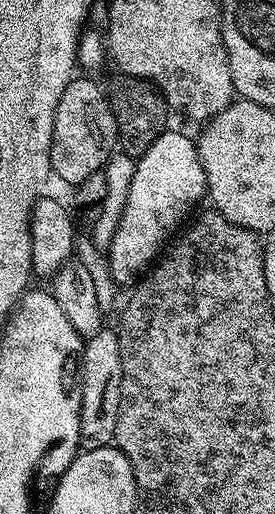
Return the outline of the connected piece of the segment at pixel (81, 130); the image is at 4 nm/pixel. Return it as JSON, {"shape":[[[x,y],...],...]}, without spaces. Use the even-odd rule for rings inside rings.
{"shape":[[[70,80],[59,97],[59,106],[55,106],[55,130],[51,134],[49,151],[52,175],[70,186],[79,185],[91,174],[104,169],[118,144],[117,123],[106,89],[93,80]]]}

